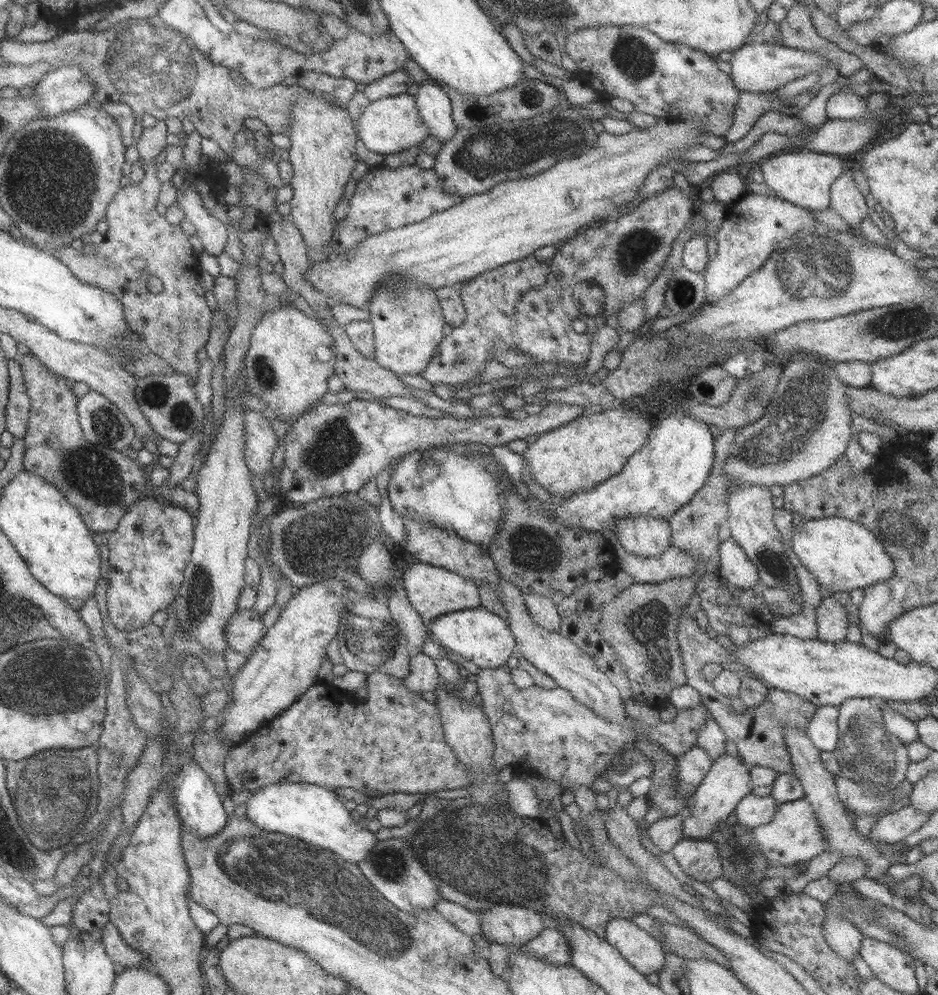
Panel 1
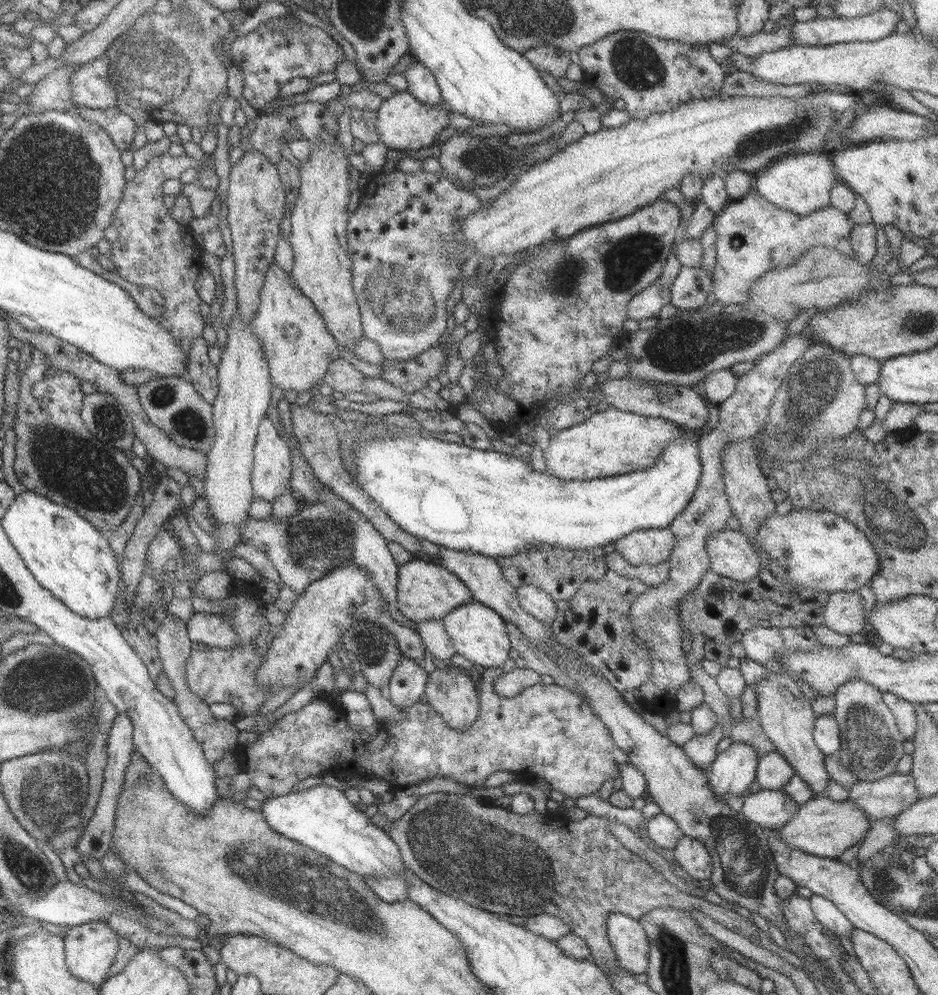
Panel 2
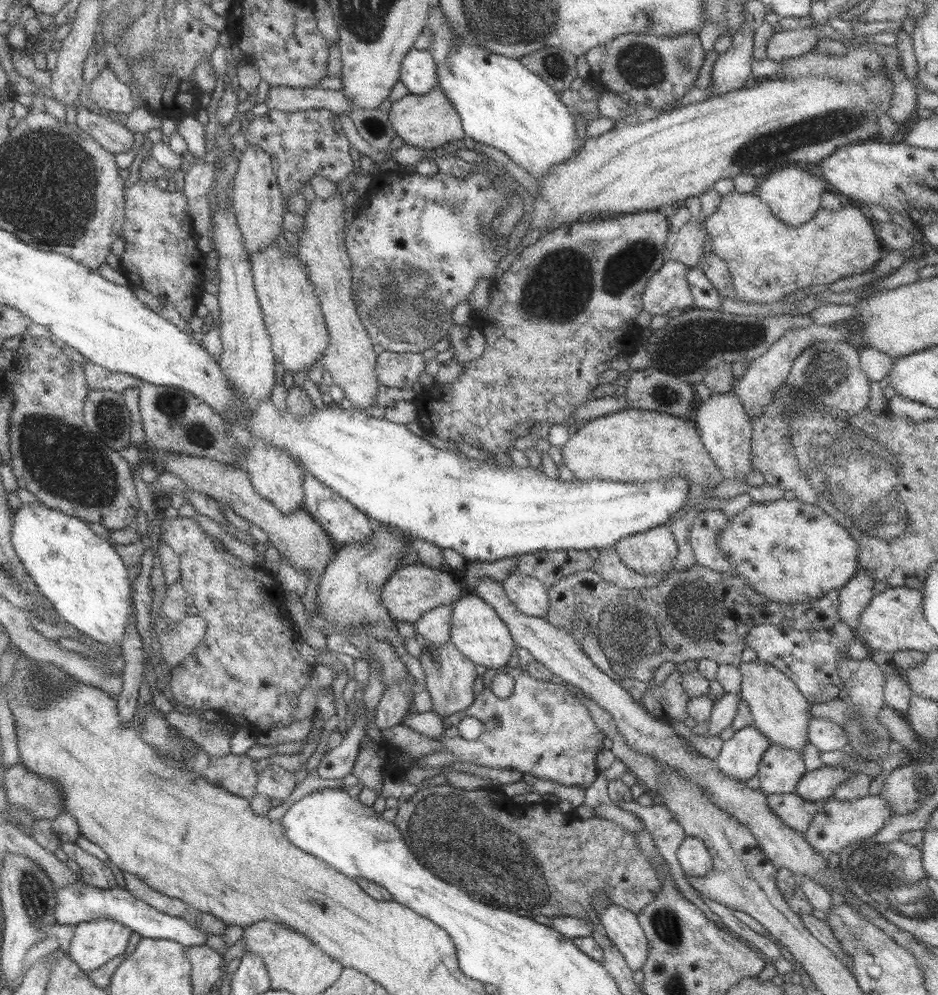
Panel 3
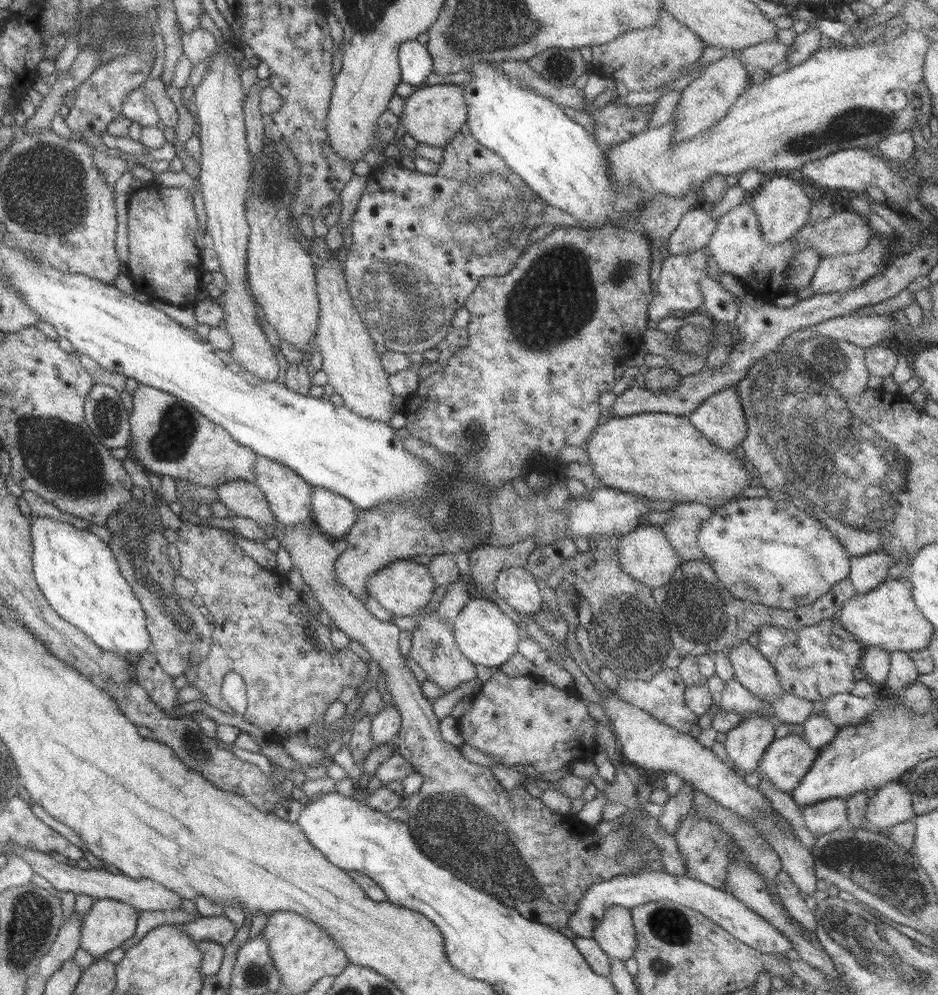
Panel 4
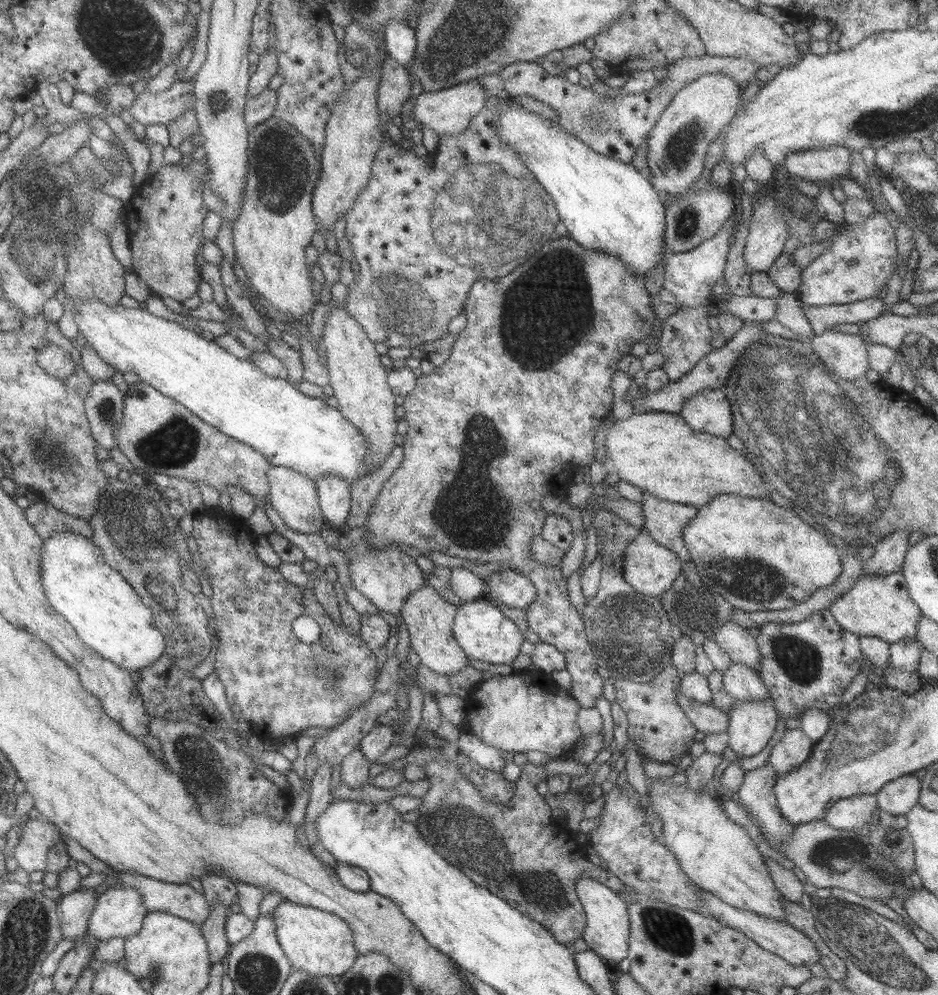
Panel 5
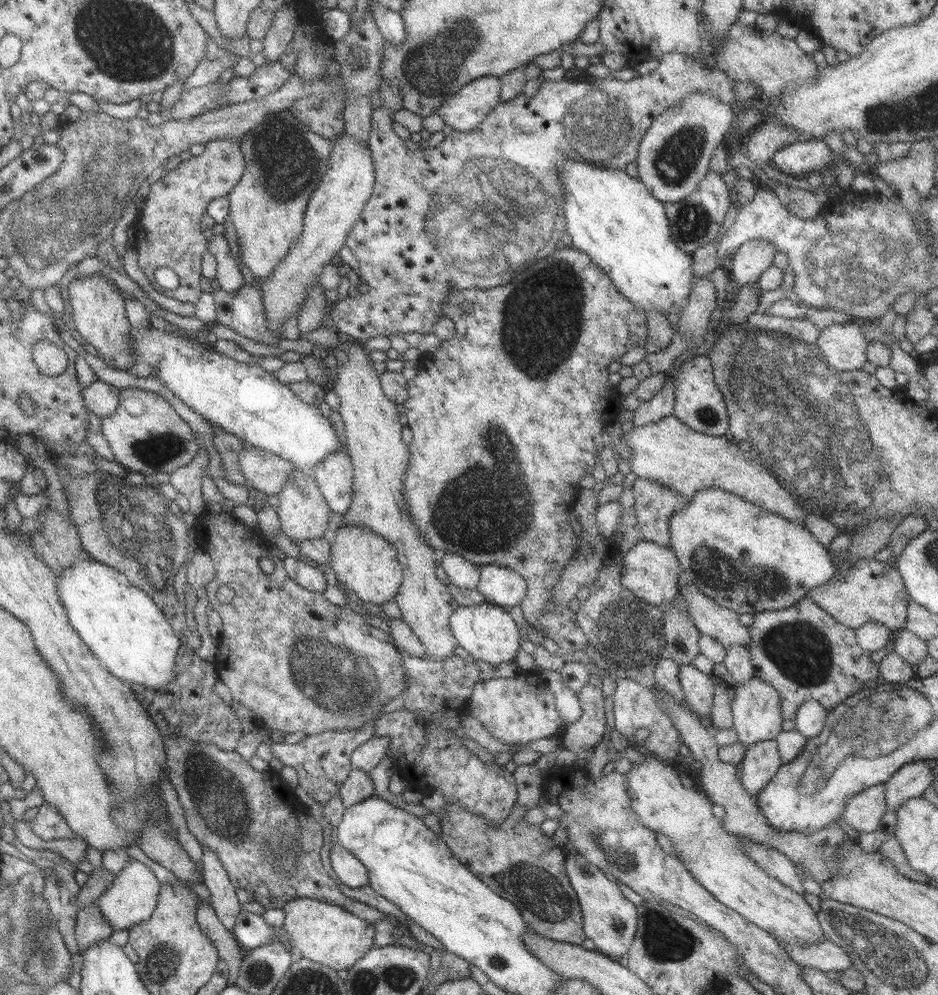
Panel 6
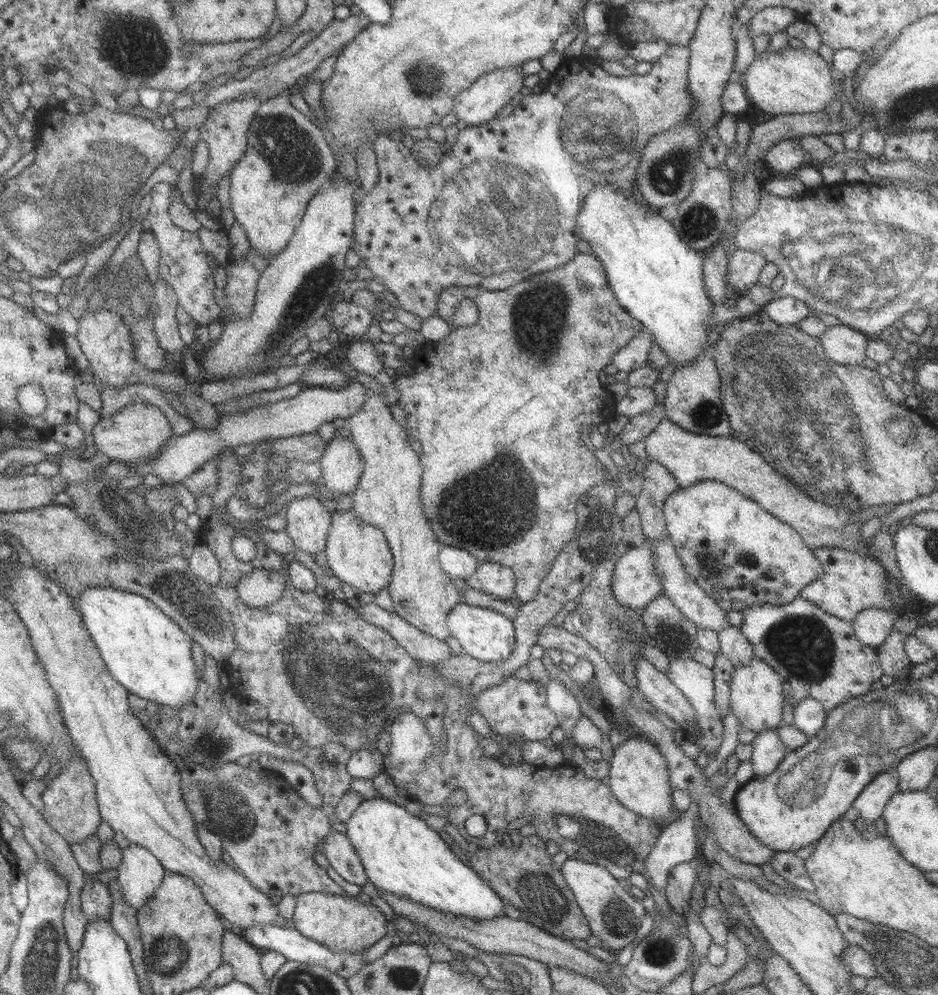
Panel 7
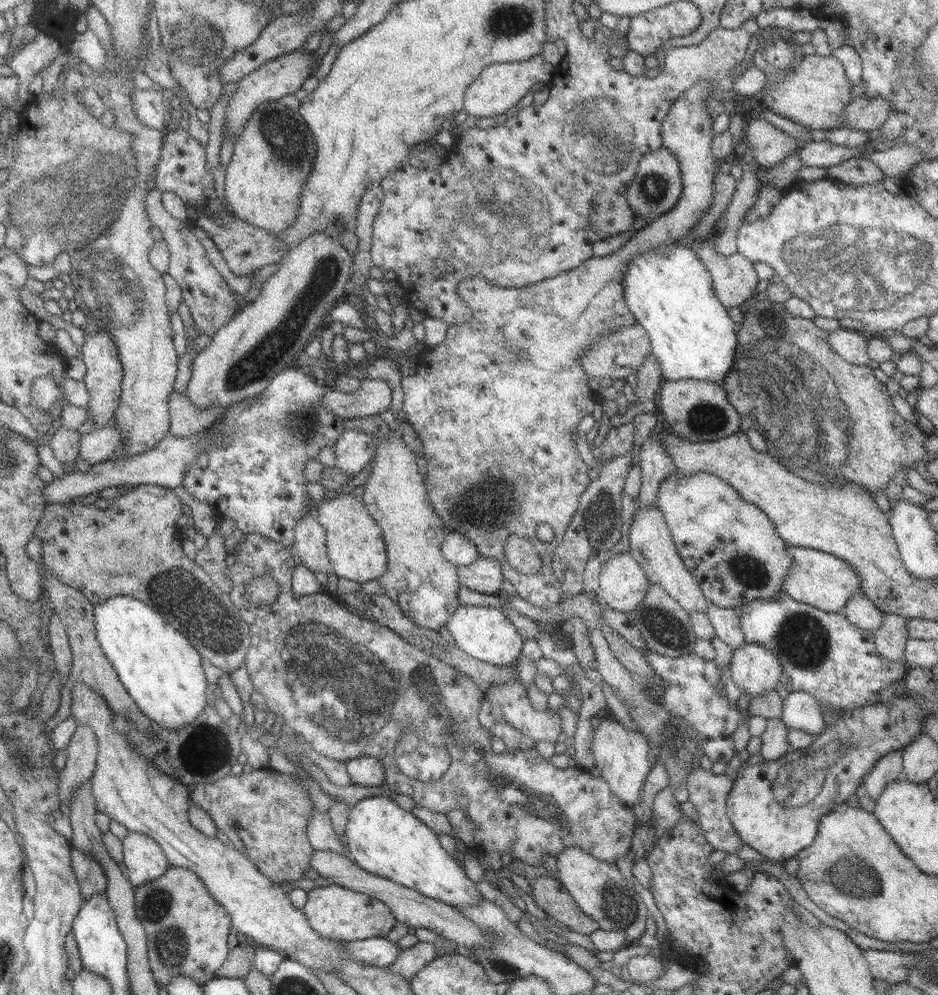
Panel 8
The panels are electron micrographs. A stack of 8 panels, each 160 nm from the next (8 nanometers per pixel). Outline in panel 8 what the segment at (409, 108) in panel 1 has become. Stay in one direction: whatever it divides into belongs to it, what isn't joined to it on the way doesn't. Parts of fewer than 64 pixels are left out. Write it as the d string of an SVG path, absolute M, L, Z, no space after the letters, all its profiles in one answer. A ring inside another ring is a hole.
M543 54L513 63L489 64L466 89L463 98L464 109L468 111L469 116L476 118L494 117L511 112L520 98L532 92L534 84L549 84L556 68L557 66L544 59Z

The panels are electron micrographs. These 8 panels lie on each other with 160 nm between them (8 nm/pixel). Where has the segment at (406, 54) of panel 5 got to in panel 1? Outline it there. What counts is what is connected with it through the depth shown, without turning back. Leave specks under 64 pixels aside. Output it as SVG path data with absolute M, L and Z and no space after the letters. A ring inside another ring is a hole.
M424 81L419 84L415 99L430 135L437 136L443 145L458 128L452 120L452 105L447 90L434 81Z

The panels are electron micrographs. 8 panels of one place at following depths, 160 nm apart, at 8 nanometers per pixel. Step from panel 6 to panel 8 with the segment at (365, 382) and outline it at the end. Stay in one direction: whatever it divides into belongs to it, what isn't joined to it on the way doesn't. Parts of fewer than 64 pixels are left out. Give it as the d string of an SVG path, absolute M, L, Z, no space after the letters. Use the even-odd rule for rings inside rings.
M382 427L373 432L376 451L374 451L374 468L364 484L363 501L372 518L381 526L383 541L387 552L387 569L379 578L383 594L389 596L417 625L439 630L461 605L459 603L459 583L457 566L452 564L442 552L446 528L443 520L436 514L429 501L428 491L422 473L418 471L416 455L402 440L400 432L389 428L387 434L381 434Z

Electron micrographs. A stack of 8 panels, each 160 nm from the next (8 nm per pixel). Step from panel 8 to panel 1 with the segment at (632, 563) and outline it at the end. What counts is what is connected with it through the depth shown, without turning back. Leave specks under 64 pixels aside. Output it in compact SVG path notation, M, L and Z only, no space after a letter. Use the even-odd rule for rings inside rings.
M653 516L617 518L613 531L618 542L630 555L654 558L671 547L671 528L668 519Z

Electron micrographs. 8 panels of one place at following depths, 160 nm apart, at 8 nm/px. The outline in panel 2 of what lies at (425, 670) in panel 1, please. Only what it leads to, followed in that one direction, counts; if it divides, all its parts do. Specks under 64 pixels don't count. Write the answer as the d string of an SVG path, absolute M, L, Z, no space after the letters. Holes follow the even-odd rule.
M403 657L394 670L390 683L385 689L390 703L398 709L406 709L419 702L426 692L429 674L419 663L408 657Z

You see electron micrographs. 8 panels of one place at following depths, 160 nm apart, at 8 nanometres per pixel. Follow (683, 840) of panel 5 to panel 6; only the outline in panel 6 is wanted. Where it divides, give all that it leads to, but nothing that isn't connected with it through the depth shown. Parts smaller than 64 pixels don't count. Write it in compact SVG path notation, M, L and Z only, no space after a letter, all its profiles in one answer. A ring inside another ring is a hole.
M647 754L640 760L632 761L633 765L625 774L628 779L628 797L631 807L638 815L640 822L648 828L668 836L677 848L678 858L686 864L687 869L694 875L694 878L722 904L732 910L739 912L747 922L762 928L766 933L777 938L784 944L815 944L821 938L825 938L815 912L808 902L806 895L796 892L793 888L782 884L765 870L762 870L753 860L741 851L739 839L723 829L722 820L716 819L712 814L712 803L710 798L701 790L696 788L684 788L679 773L672 763L660 760L652 754Z

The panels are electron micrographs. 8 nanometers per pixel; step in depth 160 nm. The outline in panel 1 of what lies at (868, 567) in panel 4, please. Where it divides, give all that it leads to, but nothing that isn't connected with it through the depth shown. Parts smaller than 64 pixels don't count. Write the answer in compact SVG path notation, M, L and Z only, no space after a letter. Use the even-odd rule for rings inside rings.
M830 595L817 606L817 638L820 642L838 643L846 640L849 619L846 607L838 597Z

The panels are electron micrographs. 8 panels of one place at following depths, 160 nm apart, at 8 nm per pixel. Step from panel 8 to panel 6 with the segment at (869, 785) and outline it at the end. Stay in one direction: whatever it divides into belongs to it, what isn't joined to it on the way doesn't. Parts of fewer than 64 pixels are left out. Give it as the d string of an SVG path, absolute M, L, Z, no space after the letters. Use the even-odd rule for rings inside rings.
M884 782L866 788L846 803L841 818L856 831L874 832L879 828L882 817L890 810L884 793Z

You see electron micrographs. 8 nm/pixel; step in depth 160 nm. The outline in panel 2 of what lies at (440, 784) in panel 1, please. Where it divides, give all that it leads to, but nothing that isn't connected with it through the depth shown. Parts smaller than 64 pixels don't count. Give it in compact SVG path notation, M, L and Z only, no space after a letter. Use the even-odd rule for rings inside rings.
M511 659L501 668L485 668L481 675L480 716L472 728L464 731L452 730L430 704L418 702L412 707L400 709L404 714L400 721L378 721L375 734L356 734L346 721L342 708L326 702L322 697L315 698L297 712L278 720L272 729L260 734L260 739L251 745L240 746L237 749L238 758L244 760L240 761L241 770L250 776L252 787L270 799L290 793L298 782L310 777L334 776L341 780L344 778L346 782L350 778L351 783L360 784L366 780L386 781L394 789L440 777L476 788L484 785L486 779L498 770L509 770L518 775L528 768L532 774L552 785L553 790L562 793L565 798L576 800L600 792L606 780L621 776L620 766L614 765L613 761L613 736L580 695L554 684L546 686L541 683L524 688L514 697L502 698L494 693L497 679L516 668L517 663ZM356 764L359 764L360 772L366 772L365 776L360 776L360 782L356 770L350 770L350 766L354 768Z

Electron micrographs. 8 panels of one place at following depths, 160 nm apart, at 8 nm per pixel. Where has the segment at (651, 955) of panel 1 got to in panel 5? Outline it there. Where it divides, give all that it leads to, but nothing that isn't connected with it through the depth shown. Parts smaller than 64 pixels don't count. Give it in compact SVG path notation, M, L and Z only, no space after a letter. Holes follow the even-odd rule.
M582 875L576 881L575 889L587 916L583 939L588 943L589 948L607 961L619 963L624 960L629 953L631 934L628 902L621 900L615 890L594 880L590 875Z

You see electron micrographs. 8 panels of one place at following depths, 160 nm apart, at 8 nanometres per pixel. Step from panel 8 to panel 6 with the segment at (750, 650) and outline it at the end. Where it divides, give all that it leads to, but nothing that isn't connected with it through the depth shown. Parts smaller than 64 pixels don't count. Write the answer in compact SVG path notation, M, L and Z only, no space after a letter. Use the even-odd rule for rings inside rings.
M752 678L744 684L737 686L737 692L732 702L733 729L738 734L738 738L747 748L761 740L772 740L777 737L782 728L782 714L780 712L780 694L776 692L774 686L760 678Z

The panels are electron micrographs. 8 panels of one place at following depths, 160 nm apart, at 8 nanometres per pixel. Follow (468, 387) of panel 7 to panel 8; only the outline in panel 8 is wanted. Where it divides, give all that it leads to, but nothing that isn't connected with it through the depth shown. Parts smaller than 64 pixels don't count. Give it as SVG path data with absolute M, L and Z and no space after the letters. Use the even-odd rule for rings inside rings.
M708 81L695 82L688 92L684 93L674 104L670 107L670 110L663 116L661 120L661 137L663 147L669 150L678 161L680 165L680 173L682 173L682 196L674 209L665 213L663 216L656 218L651 223L646 224L636 234L624 244L616 252L606 255L605 257L592 257L582 263L578 268L572 270L566 270L558 274L558 276L546 278L538 281L536 284L529 284L523 287L516 288L504 288L498 285L490 284L490 281L482 275L476 275L472 278L461 280L457 286L457 293L460 295L460 300L464 300L464 304L467 304L472 312L472 321L466 324L458 324L449 326L447 330L446 338L438 345L428 350L426 354L422 354L422 360L418 360L417 371L414 372L414 376L408 376L401 380L402 388L404 392L404 404L403 409L407 415L408 422L414 428L417 436L420 438L423 444L425 458L427 460L427 473L425 480L425 487L428 491L429 501L433 506L436 514L443 520L445 524L446 532L458 531L461 532L466 538L474 541L477 546L480 555L495 558L499 560L503 577L508 582L515 586L517 595L527 600L530 604L537 606L538 608L553 608L558 606L563 601L563 594L561 593L561 584L553 571L552 561L553 554L564 538L566 529L576 512L579 505L580 495L586 490L589 485L590 478L588 477L588 470L590 467L582 461L579 452L576 448L576 439L579 437L578 424L584 416L592 414L596 398L599 394L590 391L588 387L587 372L579 365L579 358L586 352L592 343L597 341L600 335L607 335L614 332L619 328L632 324L635 320L632 312L628 310L626 302L624 302L625 284L624 275L629 265L629 262L638 256L639 254L646 253L646 251L656 251L656 249L664 249L672 243L680 243L684 238L690 238L694 227L698 225L700 219L708 213L708 209L712 207L712 199L714 199L714 176L717 172L719 162L712 154L714 138L716 135L713 133L713 118L706 112L705 100L710 96L721 96L718 89L714 85L710 85ZM484 452L494 452L494 454L484 454ZM518 456L526 456L524 462L516 462L514 458ZM510 458L510 460L506 460ZM542 523L547 523L551 528L551 533L548 538L542 538L538 533L538 526ZM511 534L515 534L524 538L527 538L538 549L540 558L542 559L542 568L536 574L520 574L517 570L514 570L510 563L506 560L504 554L505 540Z

